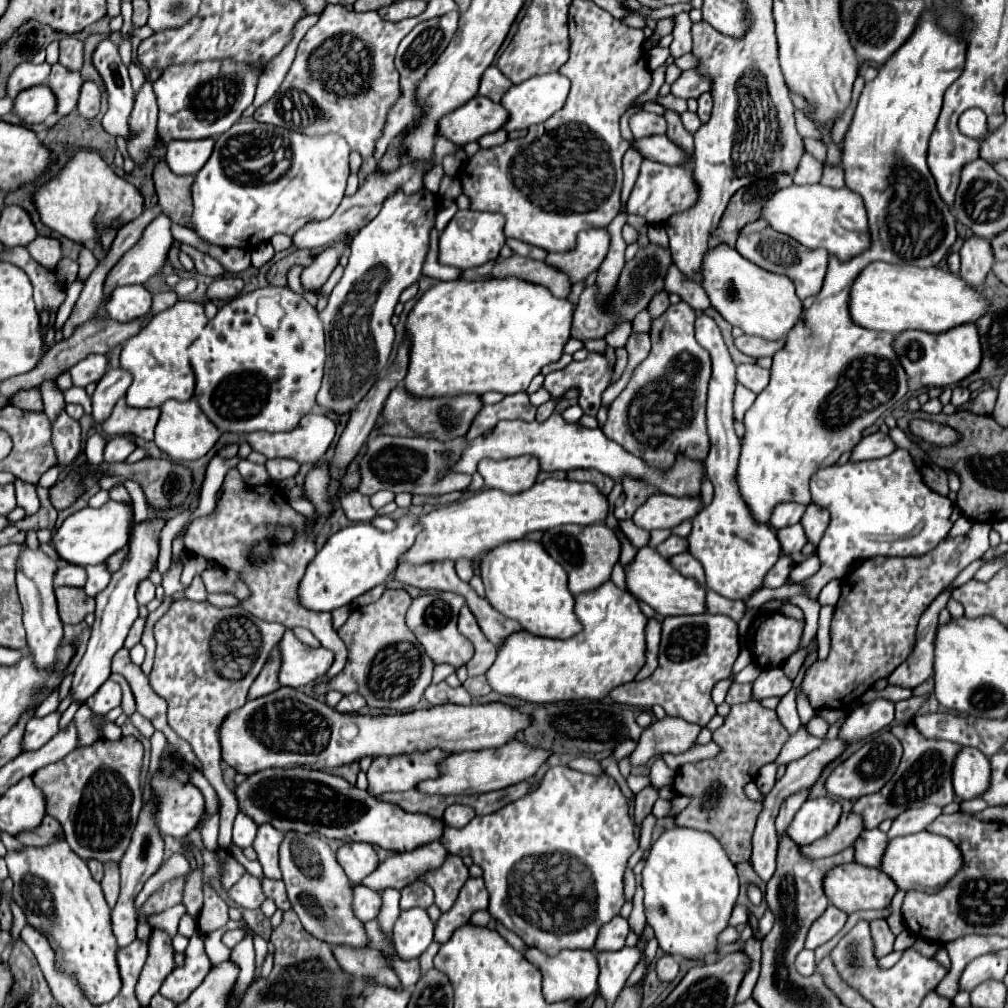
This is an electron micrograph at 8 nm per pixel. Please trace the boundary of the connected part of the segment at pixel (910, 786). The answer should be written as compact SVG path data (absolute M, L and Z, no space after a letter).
M895 724L891 726L891 734L903 744L903 758L889 780L887 786L883 786L879 792L861 796L855 804L853 810L863 818L863 830L873 830L877 828L883 820L895 818L897 814L909 810L909 808L921 808L925 804L935 804L935 806L947 806L955 800L953 784L951 784L951 766L961 750L959 744L947 742L947 740L927 740L923 738L913 724Z

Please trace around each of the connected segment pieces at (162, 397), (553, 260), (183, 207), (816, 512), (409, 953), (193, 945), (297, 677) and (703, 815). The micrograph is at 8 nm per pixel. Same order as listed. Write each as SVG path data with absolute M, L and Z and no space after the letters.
M179 300L175 306L159 312L135 336L131 336L119 354L119 364L133 376L133 384L125 394L127 406L147 408L161 406L167 400L189 400L195 388L195 376L189 366L187 348L199 336L207 322L201 302Z
M585 230L577 236L577 248L569 254L547 254L545 262L567 274L571 284L585 280L603 262L609 248L607 230Z
M157 162L153 168L153 182L161 210L169 214L175 224L187 228L189 228L189 220L185 218L193 210L193 200L191 200L193 180L195 180L193 176L173 174L165 162Z
M809 504L807 506L807 512L805 512L805 518L801 518L801 526L805 528L807 540L813 546L817 546L821 542L823 532L829 526L829 512L825 508L819 508L815 504Z
M413 908L413 910L401 912L393 930L395 950L399 958L401 960L419 958L433 942L433 928L435 926L425 910Z
M199 930L195 932L195 936L189 938L189 946L185 950L185 966L175 968L167 976L167 980L161 986L163 996L167 996L175 1002L183 1002L197 988L197 984L201 984L201 978L205 978L205 974L209 972L209 966L211 966L203 940L205 940L205 936L201 936Z
M289 630L277 644L277 650L279 650L279 662L281 662L279 666L281 686L299 688L305 684L313 684L321 676L325 676L327 668L333 662L333 652L311 650L309 646L301 644Z
M759 702L731 706L725 724L713 732L713 742L721 746L721 754L711 760L681 766L677 770L673 782L675 792L683 796L693 796L691 804L681 814L677 814L677 826L689 826L713 834L735 864L737 858L749 858L751 836L755 828L755 818L761 812L761 804L749 800L743 792L743 786L757 776L763 764L777 758L787 740L789 732L779 722L775 710L763 708Z

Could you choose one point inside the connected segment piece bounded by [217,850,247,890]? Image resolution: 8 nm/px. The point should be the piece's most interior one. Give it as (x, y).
(232, 870)

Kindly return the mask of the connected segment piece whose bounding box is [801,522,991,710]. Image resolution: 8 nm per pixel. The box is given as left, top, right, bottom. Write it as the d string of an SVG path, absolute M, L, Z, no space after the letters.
M975 522L973 528L965 536L957 536L953 540L943 540L935 550L923 556L909 558L869 558L859 568L849 572L841 580L841 598L835 606L833 622L831 622L831 650L825 660L813 662L801 680L801 692L811 702L813 710L821 708L841 708L847 710L853 702L865 694L877 678L889 676L905 658L913 652L917 642L917 624L927 606L959 576L963 568L971 562L979 560L989 550L989 524Z

